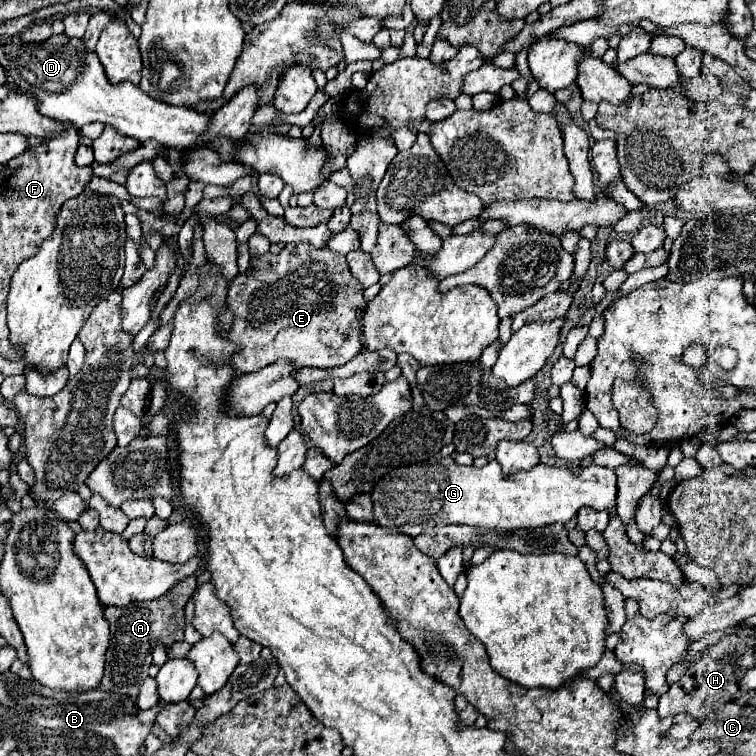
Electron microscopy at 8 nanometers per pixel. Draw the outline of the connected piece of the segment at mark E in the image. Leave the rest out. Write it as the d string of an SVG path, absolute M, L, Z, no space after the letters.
M301 242L287 244L279 254L267 252L265 256L253 256L249 268L231 280L227 304L235 314L227 338L241 348L239 354L233 358L233 366L239 374L257 372L277 360L291 360L297 364L297 368L313 366L329 370L347 364L347 360L363 352L363 344L359 338L363 330L363 320L359 322L359 312L365 310L363 284L349 272L345 256L329 248L317 250Z

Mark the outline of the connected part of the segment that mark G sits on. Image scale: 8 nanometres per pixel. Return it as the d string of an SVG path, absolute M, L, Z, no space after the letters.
M451 456L437 458L435 462L425 464L409 464L395 468L385 474L371 492L373 500L373 520L379 526L391 528L401 526L405 534L417 536L425 524L429 526L445 526L445 524L467 524L479 528L499 528L499 530L523 530L523 528L541 528L555 522L569 522L579 508L591 506L595 510L609 510L615 506L617 486L615 486L615 470L603 466L589 466L579 470L577 476L571 474L571 466L545 466L537 464L533 470L521 470L513 476L503 476L503 470L497 460L487 462L483 468L475 466L459 466Z

